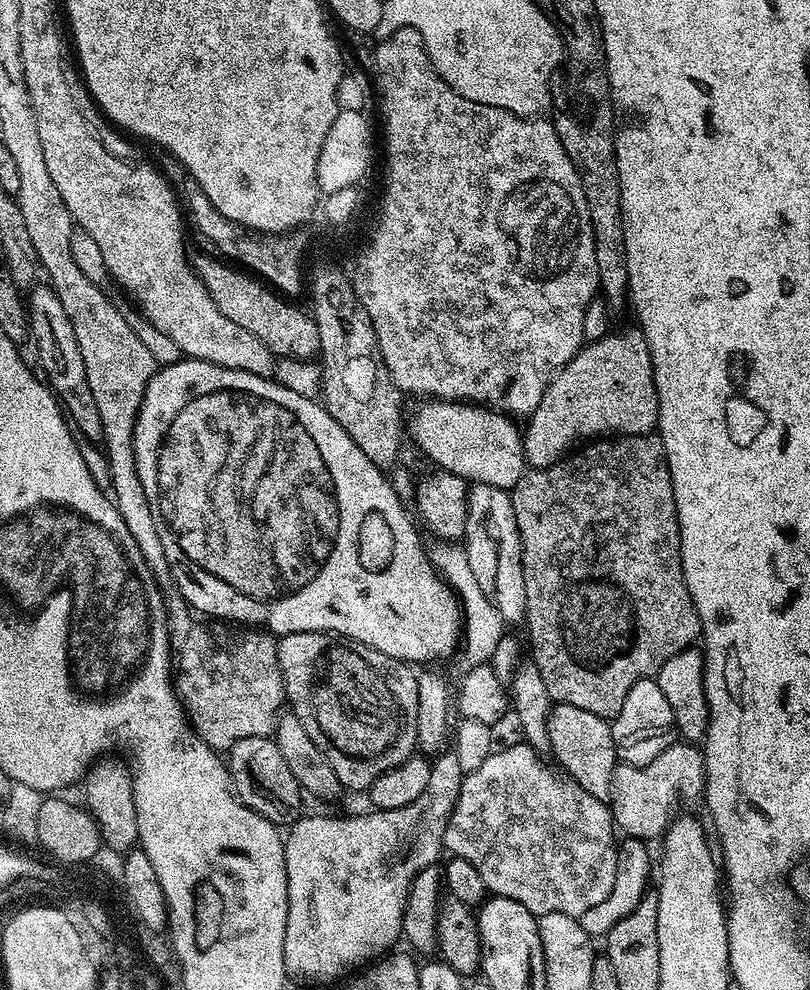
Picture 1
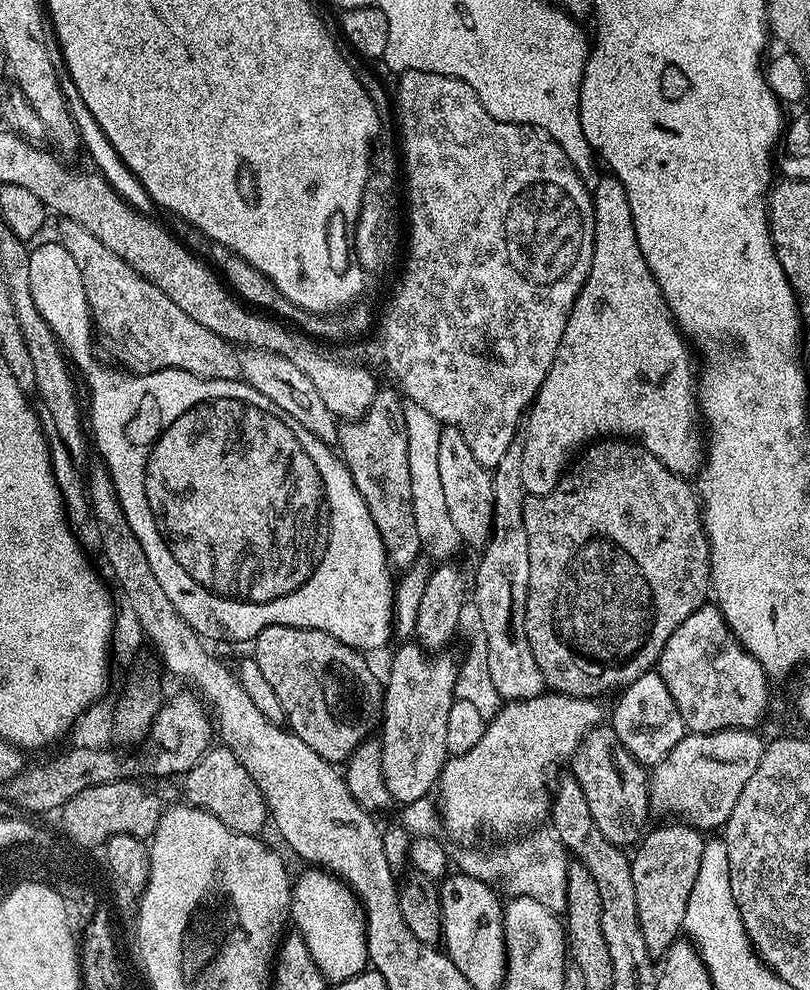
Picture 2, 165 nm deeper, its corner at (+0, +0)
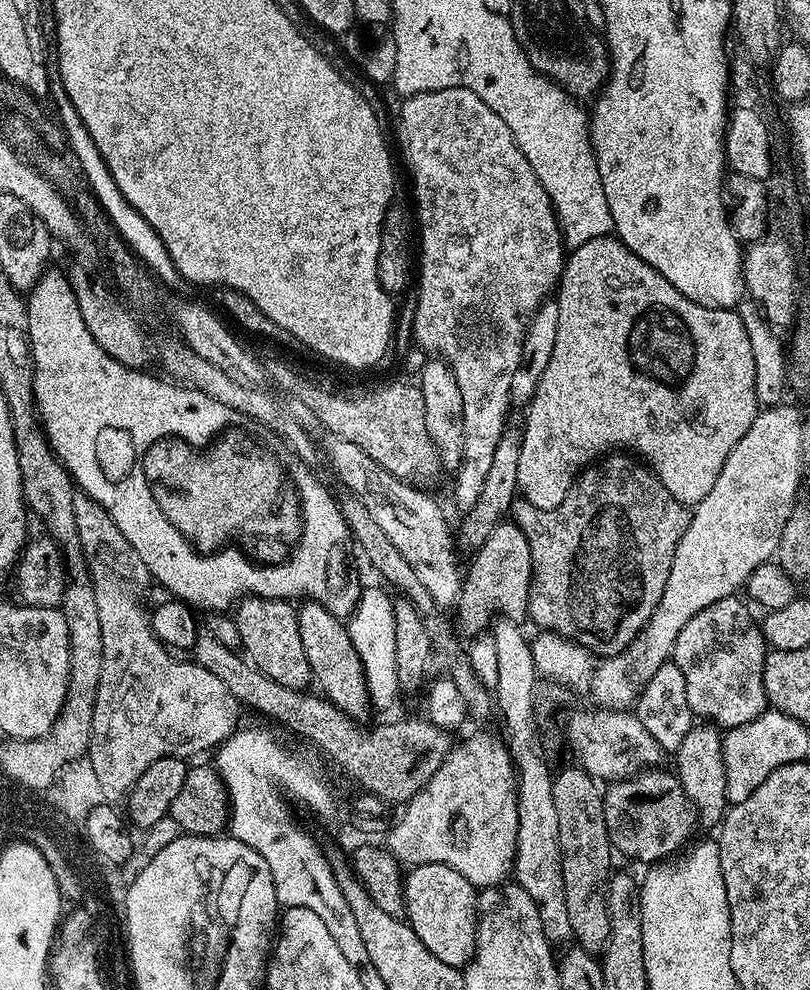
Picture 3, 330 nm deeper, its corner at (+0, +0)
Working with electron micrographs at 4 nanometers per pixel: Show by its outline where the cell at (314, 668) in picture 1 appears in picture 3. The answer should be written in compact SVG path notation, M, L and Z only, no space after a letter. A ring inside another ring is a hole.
M245 596L235 605L234 619L238 626L238 634L242 634L240 648L246 653L247 659L274 682L281 683L282 686L304 690L309 687L307 686L308 680L310 684L310 669L306 650L302 650L302 634L298 634L296 613L297 609L289 601L271 600L261 596Z

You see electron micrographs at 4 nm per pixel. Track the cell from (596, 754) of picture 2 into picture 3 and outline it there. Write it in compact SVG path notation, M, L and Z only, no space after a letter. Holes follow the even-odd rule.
M641 770L603 789L606 830L617 853L641 860L644 866L669 859L698 828L696 809L686 798L679 780L671 771Z

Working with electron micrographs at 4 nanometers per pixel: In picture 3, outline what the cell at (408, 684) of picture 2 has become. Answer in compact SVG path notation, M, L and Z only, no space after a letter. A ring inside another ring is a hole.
M504 518L494 526L471 558L472 565L466 568L458 601L458 609L464 615L465 630L471 634L483 633L497 614L509 620L523 621L528 616L528 592L532 589L532 559L526 534L522 534L511 519Z

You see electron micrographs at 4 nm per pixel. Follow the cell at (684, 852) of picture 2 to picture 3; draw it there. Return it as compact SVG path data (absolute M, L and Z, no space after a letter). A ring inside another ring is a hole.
M707 722L697 723L686 734L686 738L682 738L682 746L678 746L674 760L674 775L679 780L686 798L696 809L699 823L703 827L705 824L706 827L715 829L723 821L725 811L729 807L721 729Z

